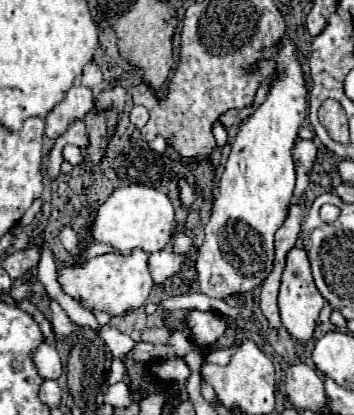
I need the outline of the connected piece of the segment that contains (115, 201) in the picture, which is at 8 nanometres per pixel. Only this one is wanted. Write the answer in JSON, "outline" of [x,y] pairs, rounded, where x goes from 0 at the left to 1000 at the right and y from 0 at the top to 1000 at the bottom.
{"outline":[[[347,448],[331,453],[297,492],[280,496],[263,530],[263,573],[274,583],[314,588],[331,607],[364,612],[376,598],[404,598],[410,607],[449,607],[483,588],[494,564],[494,501],[472,467],[404,448]]]}

